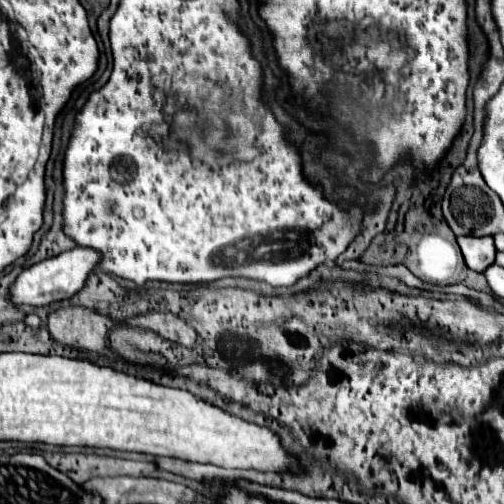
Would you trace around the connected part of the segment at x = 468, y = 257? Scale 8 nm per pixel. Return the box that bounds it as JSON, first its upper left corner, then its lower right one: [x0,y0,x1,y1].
[458,236,494,272]

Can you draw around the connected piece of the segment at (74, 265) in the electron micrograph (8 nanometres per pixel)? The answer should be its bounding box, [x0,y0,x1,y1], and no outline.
[8,248,100,306]

